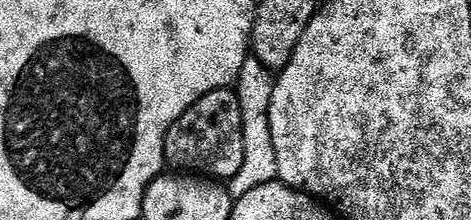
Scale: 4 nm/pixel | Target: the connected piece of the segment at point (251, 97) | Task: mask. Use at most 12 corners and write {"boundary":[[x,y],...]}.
{"boundary":[[245,60],[235,90],[243,113],[243,166],[234,200],[277,179],[271,141],[275,82]]}

